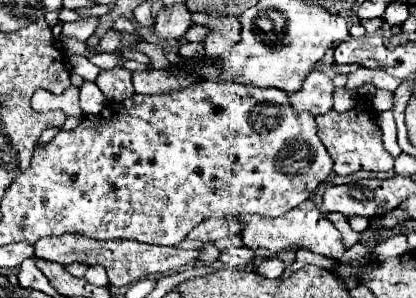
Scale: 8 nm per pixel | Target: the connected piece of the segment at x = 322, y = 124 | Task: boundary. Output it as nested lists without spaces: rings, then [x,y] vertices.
[[[359,102],[353,110],[349,112],[327,112],[323,116],[317,116],[317,128],[319,128],[319,138],[325,144],[327,152],[331,154],[335,166],[335,174],[339,176],[349,176],[359,170],[375,170],[375,172],[387,172],[393,168],[393,158],[383,146],[381,140],[381,130],[375,126],[371,120],[371,106],[367,102]]]

